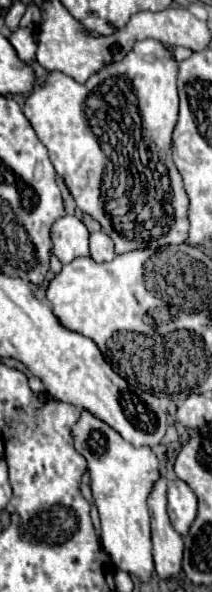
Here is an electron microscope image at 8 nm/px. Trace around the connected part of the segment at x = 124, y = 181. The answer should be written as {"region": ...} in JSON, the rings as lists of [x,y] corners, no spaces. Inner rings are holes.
{"region":[[[155,39],[137,41],[133,45],[133,49],[121,61],[105,65],[101,71],[91,75],[85,83],[77,83],[73,77],[63,75],[59,71],[49,71],[49,77],[45,79],[45,85],[31,91],[31,95],[27,97],[27,101],[23,105],[23,113],[29,119],[31,127],[35,129],[37,137],[41,139],[41,143],[49,149],[55,171],[63,179],[63,183],[67,185],[67,189],[73,195],[77,207],[83,213],[91,215],[101,225],[101,229],[113,239],[117,255],[123,255],[123,253],[129,253],[129,251],[135,251],[135,249],[159,249],[159,247],[165,247],[165,245],[181,245],[181,243],[187,241],[187,231],[189,231],[187,207],[189,207],[189,201],[187,201],[187,193],[183,189],[181,175],[179,175],[175,163],[169,157],[171,133],[173,133],[173,127],[177,123],[177,113],[179,113],[179,97],[177,97],[177,61],[171,57],[171,51],[169,51],[167,45],[163,45],[161,41],[155,41]]]}

